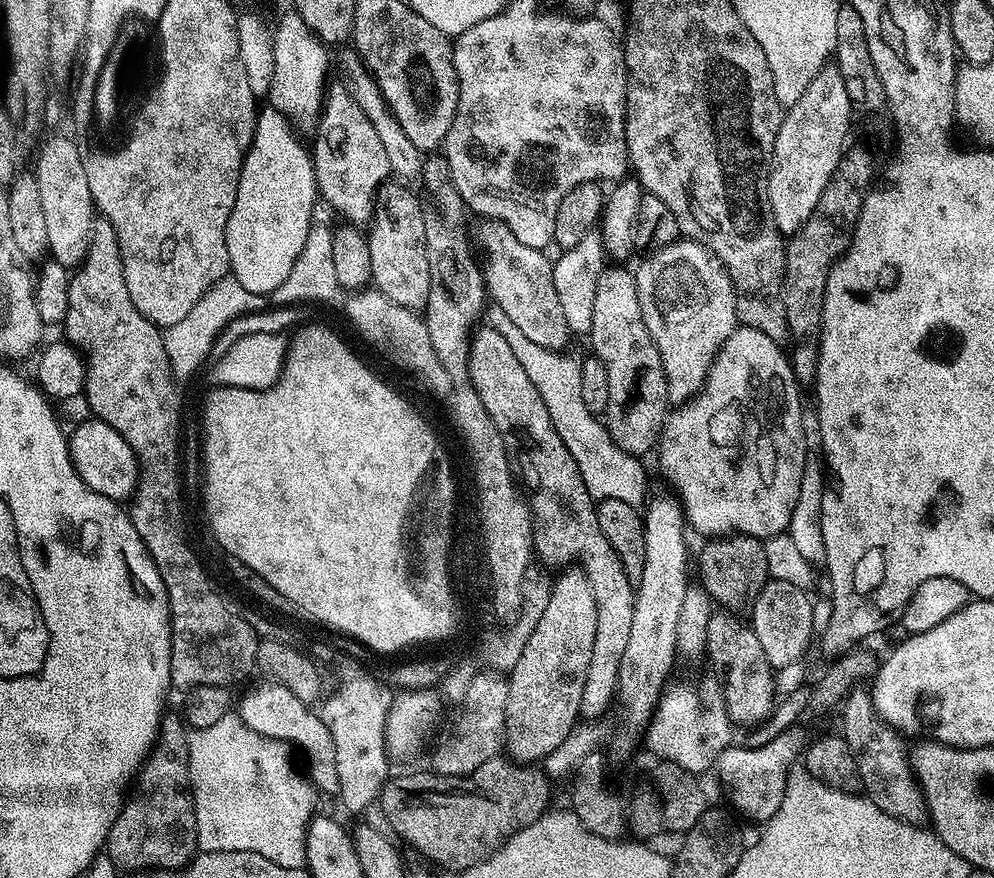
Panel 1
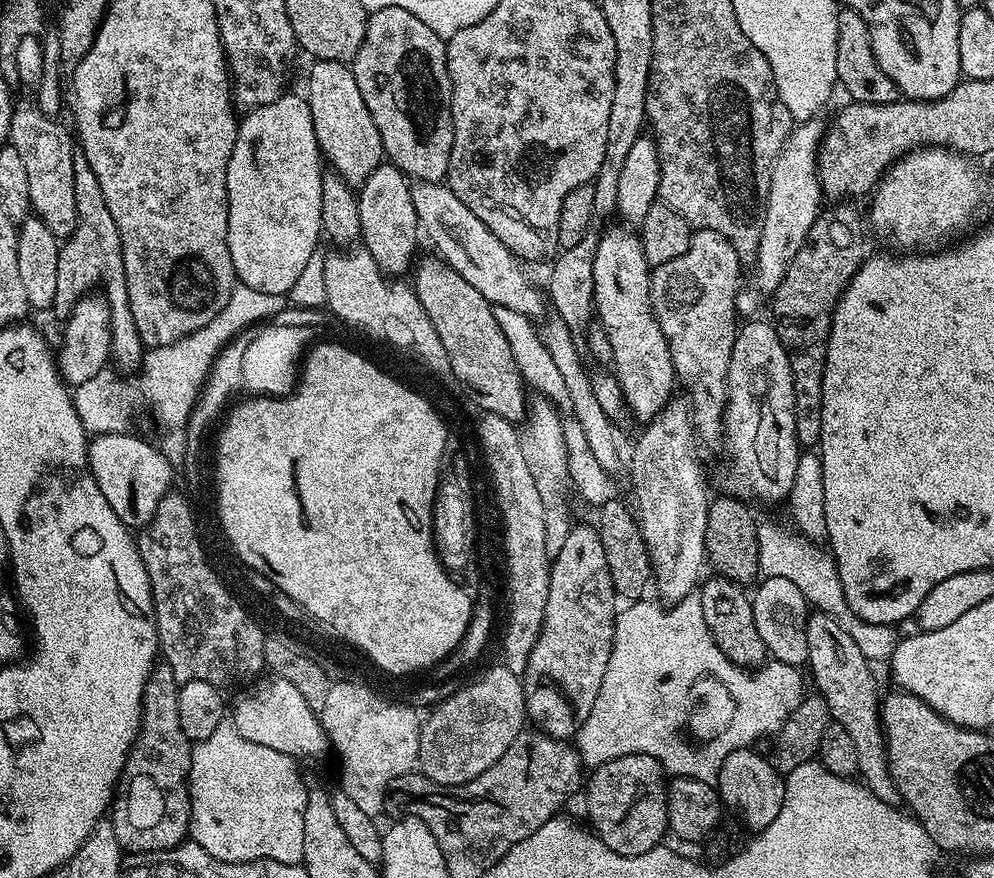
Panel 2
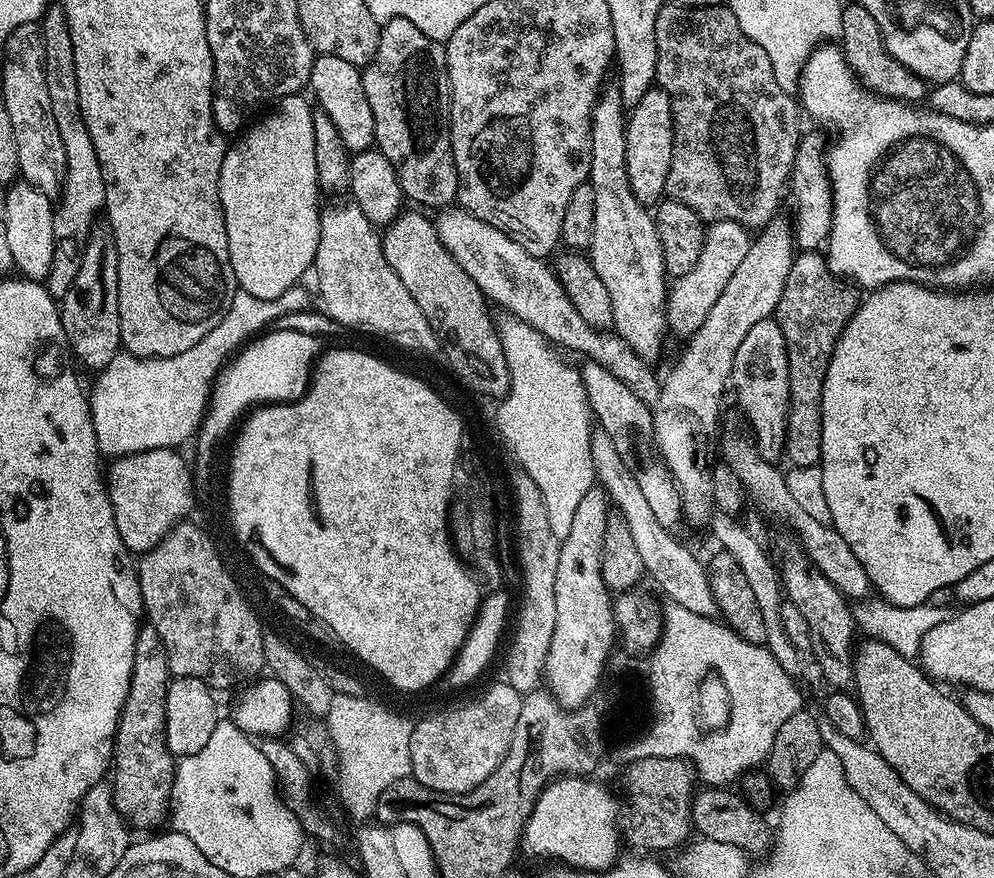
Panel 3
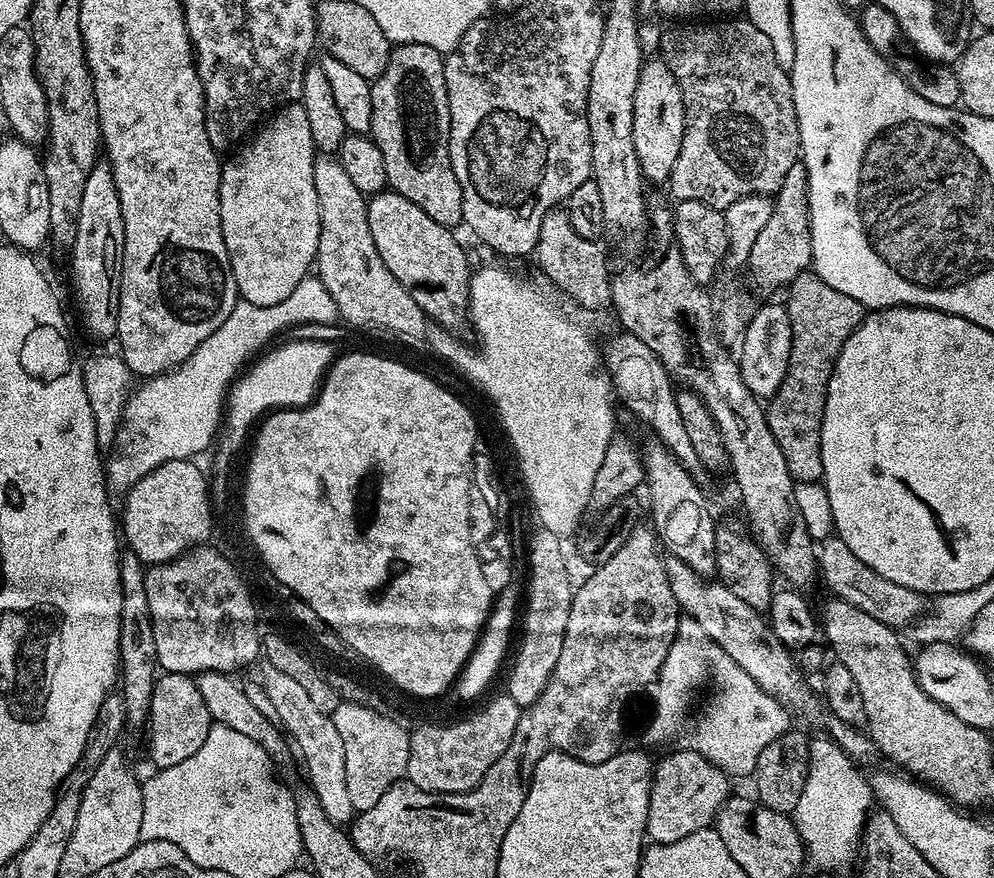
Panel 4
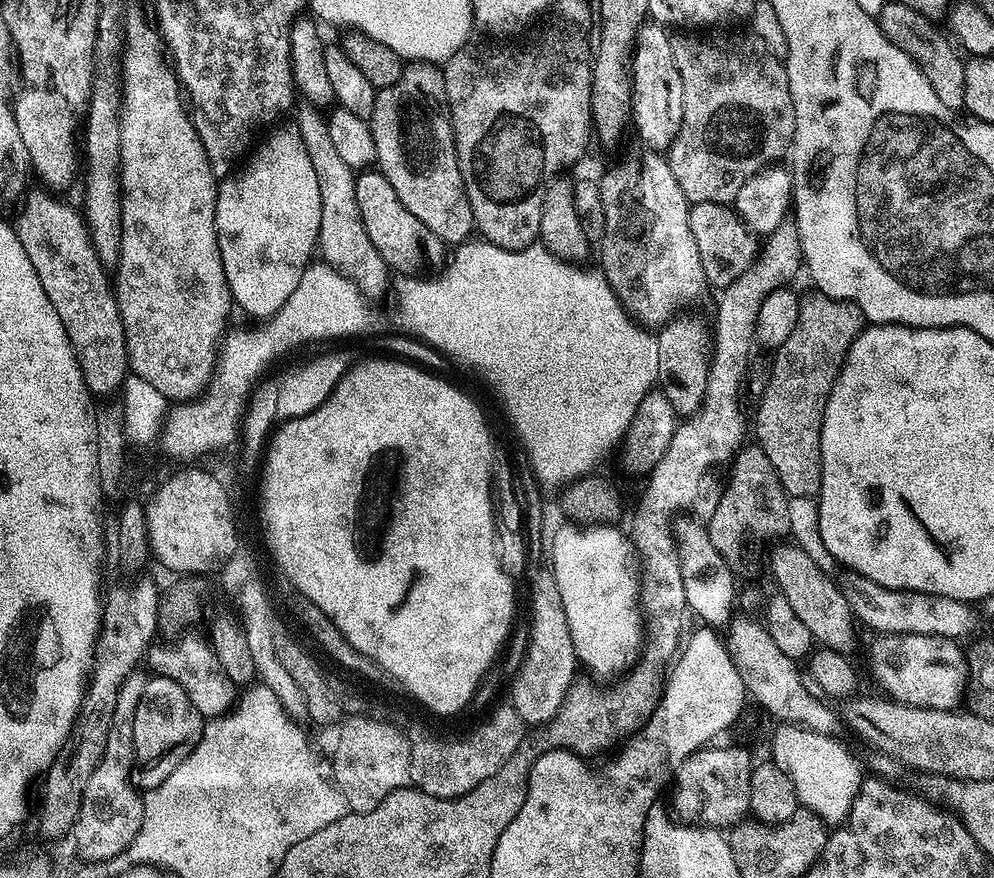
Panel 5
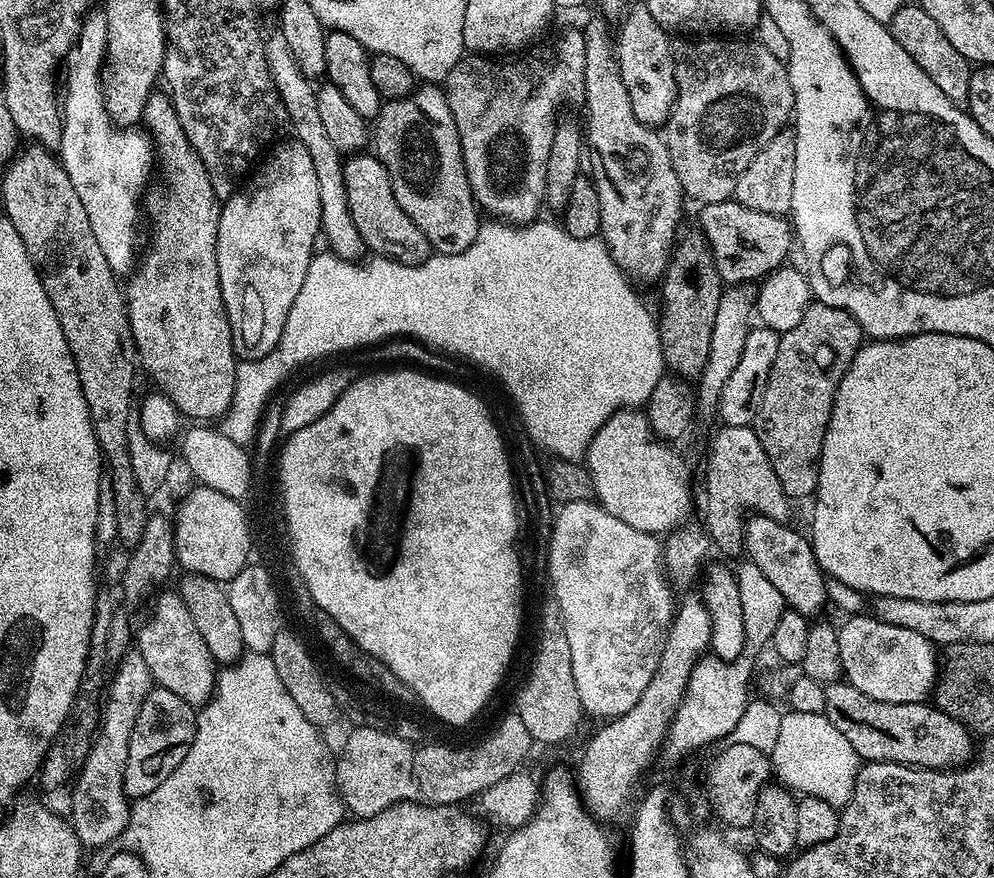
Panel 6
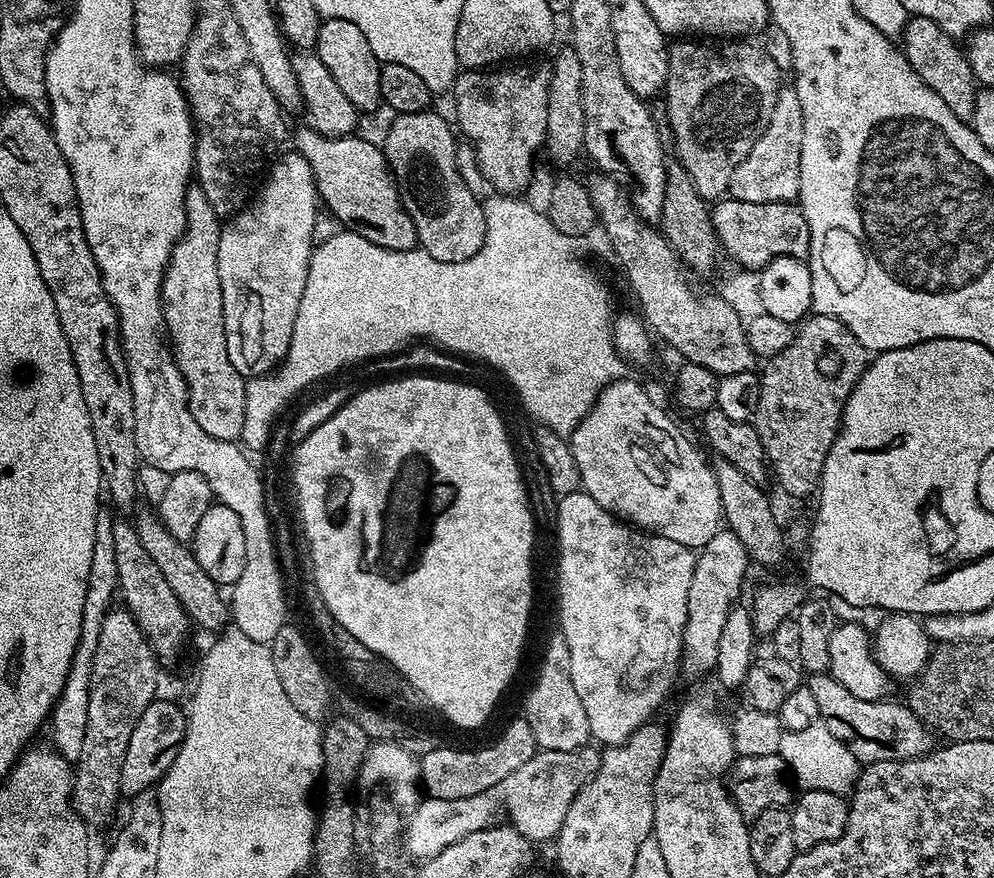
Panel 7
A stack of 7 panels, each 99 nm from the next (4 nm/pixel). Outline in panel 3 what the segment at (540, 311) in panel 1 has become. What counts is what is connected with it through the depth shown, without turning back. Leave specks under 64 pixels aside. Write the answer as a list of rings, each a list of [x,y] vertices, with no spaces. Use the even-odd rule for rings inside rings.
[[[602,431],[593,435],[592,461],[599,487],[608,493],[615,511],[620,512],[622,518],[626,518],[626,526],[630,526],[630,535],[634,537],[634,546],[642,558],[647,579],[652,579],[668,595],[667,599],[671,603],[686,606],[686,610],[694,610],[694,614],[715,617],[718,609],[702,560],[700,564],[699,558],[682,541],[675,540],[673,533],[664,528],[662,522],[658,522],[658,517],[651,512],[642,489],[638,487],[635,471],[629,461],[624,460],[618,450],[614,450],[614,442],[610,442],[610,438]]]

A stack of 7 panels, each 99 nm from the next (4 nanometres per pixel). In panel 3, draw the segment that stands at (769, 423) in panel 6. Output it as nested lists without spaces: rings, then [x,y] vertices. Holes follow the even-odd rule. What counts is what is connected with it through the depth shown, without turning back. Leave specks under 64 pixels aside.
[[[801,251],[793,260],[786,286],[782,286],[782,298],[778,298],[774,313],[776,325],[782,330],[782,338],[786,338],[790,398],[784,456],[793,468],[817,466],[820,463],[822,386],[826,382],[826,370],[830,370],[830,358],[838,338],[856,312],[857,303],[857,289],[833,276],[827,259],[819,251]]]

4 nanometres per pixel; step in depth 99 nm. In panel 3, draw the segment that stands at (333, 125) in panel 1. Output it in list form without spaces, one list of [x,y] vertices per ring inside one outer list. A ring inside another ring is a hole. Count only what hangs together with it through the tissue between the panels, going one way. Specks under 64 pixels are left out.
[[[317,55],[312,62],[310,78],[308,79],[310,92],[316,95],[319,109],[327,113],[334,126],[338,129],[338,135],[349,153],[369,151],[375,145],[376,131],[374,130],[374,114],[370,110],[370,102],[366,102],[366,90],[364,89],[364,77],[361,69],[354,67],[343,58]]]

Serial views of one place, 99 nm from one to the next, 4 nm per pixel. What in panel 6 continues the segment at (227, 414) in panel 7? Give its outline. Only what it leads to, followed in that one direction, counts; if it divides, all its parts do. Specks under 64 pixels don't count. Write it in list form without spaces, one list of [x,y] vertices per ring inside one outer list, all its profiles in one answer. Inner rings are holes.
[[[153,91],[144,106],[142,117],[143,127],[146,129],[153,145],[155,155],[158,157],[158,172],[164,175],[164,180],[168,183],[168,197],[164,200],[164,205],[160,208],[160,213],[156,216],[156,225],[152,228],[152,241],[148,244],[148,253],[143,253],[138,267],[131,273],[130,279],[126,284],[126,303],[128,306],[128,325],[132,331],[132,342],[134,345],[135,355],[138,357],[138,364],[141,369],[148,371],[150,379],[156,383],[155,387],[174,402],[181,417],[192,419],[192,422],[213,422],[219,421],[227,412],[228,407],[232,405],[234,398],[234,386],[236,385],[236,365],[238,357],[234,346],[232,345],[233,321],[230,322],[230,314],[224,305],[222,298],[222,282],[218,278],[218,254],[216,253],[216,243],[218,242],[218,218],[220,217],[221,201],[216,199],[214,186],[210,186],[210,178],[206,166],[202,166],[202,158],[190,146],[186,134],[182,130],[182,122],[178,122],[178,114],[174,110],[171,99],[163,91]]]

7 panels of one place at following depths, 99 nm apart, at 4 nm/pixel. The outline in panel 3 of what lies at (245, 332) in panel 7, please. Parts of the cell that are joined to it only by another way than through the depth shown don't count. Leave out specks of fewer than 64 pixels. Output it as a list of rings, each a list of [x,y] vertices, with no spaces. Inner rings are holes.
[[[300,94],[284,97],[268,110],[273,112],[265,111],[255,123],[245,127],[239,137],[241,140],[224,154],[218,190],[226,222],[230,266],[239,291],[254,294],[254,298],[273,300],[286,294],[286,290],[297,287],[303,271],[312,266],[316,258],[320,241],[322,189],[316,182],[314,166],[314,108],[304,98]]]

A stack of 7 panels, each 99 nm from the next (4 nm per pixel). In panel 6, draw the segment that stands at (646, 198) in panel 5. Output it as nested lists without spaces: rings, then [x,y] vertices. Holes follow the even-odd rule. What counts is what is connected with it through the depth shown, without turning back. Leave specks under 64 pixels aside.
[[[599,14],[593,16],[582,28],[586,54],[582,105],[588,111],[586,148],[592,151],[591,175],[600,207],[600,236],[610,258],[614,258],[629,281],[659,281],[668,271],[672,246],[682,228],[680,215],[686,197],[680,189],[678,174],[674,174],[665,137],[661,133],[659,136],[655,127],[638,122],[634,110],[630,110],[630,98],[616,61],[614,38],[608,34],[609,21]]]

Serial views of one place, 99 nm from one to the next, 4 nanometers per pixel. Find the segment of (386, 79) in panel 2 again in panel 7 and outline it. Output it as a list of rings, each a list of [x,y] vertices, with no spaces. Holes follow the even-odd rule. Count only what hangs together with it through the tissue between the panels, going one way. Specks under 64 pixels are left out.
[[[432,111],[399,113],[382,139],[384,156],[396,177],[400,201],[414,222],[419,247],[438,262],[466,262],[484,245],[488,229],[484,206],[476,201],[456,165],[457,133],[453,125]]]

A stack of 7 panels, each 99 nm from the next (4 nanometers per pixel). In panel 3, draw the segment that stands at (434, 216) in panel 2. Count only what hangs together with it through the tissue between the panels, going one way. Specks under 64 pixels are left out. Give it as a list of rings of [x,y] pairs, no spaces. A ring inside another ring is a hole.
[[[454,206],[441,211],[437,216],[439,218],[434,223],[439,240],[482,290],[485,299],[493,305],[498,304],[509,315],[518,317],[532,329],[538,330],[547,337],[549,343],[556,346],[563,344],[581,356],[598,362],[601,368],[610,370],[616,378],[626,382],[634,394],[644,401],[649,404],[656,402],[660,397],[661,381],[659,375],[656,376],[651,369],[653,367],[630,350],[629,344],[615,332],[600,332],[587,326],[562,289],[551,265],[546,266],[547,263],[541,257],[523,249],[507,232],[478,219],[463,208]]]

